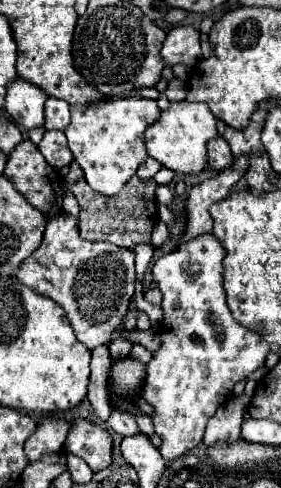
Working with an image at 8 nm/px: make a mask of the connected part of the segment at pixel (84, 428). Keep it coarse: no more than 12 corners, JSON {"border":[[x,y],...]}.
{"border":[[79,418],[63,454],[83,458],[93,472],[113,460],[103,426]]}

